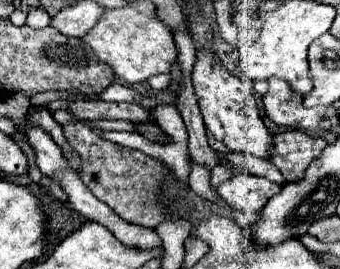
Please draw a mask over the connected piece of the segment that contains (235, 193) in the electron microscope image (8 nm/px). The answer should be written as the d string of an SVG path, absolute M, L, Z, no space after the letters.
M242 174L224 182L218 188L218 194L230 208L246 214L256 214L280 190L282 184L278 182L270 182L268 178L254 176L254 174Z

